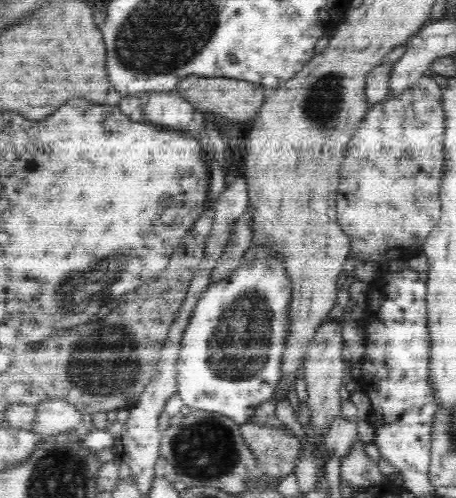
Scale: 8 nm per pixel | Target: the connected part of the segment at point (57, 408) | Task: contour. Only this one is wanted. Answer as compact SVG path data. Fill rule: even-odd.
M53 399L35 404L33 429L42 439L67 435L68 432L80 430L81 411L70 402Z

